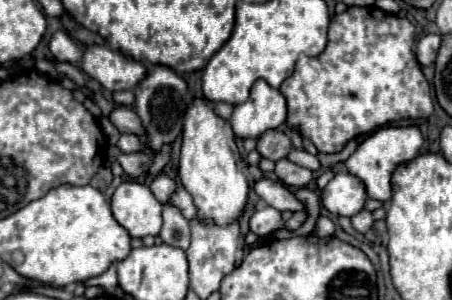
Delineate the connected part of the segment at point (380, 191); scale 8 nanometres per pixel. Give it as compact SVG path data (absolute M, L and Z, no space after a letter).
M408 125L408 127L380 127L374 133L370 133L360 145L358 149L346 159L346 171L358 179L364 181L366 185L366 193L370 199L378 199L378 201L390 201L392 197L392 189L390 189L390 177L392 171L398 163L414 159L422 147L422 133L418 127Z

